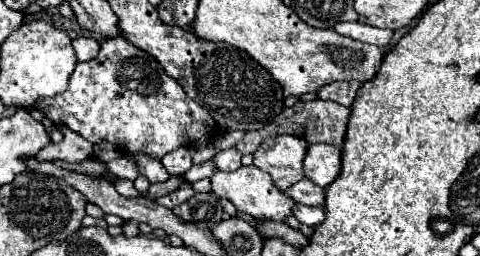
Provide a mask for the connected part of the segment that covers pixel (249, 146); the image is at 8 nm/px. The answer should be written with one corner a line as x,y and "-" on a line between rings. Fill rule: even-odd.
312,100
312,102
296,102
292,108
284,108
278,118
274,118
274,122
270,122
268,126
264,126
262,130
254,130
254,132
246,132
246,136
236,144
240,154
254,154
254,150
262,144
262,140
266,136
280,136
280,134
294,134
300,136
304,140
308,140
310,144
316,142
324,142
324,144
332,144
332,146
342,146
344,138
346,138
346,128
348,128
348,118
350,118
350,108
340,106
336,102
330,100

